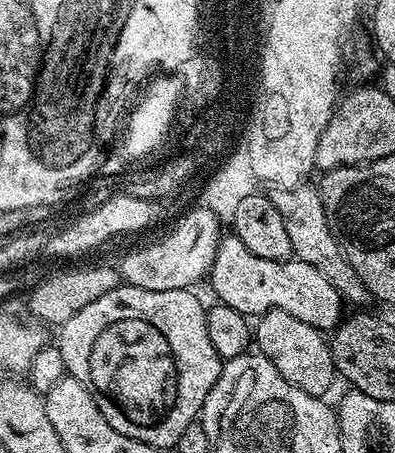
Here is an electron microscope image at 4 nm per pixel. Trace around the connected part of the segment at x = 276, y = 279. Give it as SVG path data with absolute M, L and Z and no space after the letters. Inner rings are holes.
M240 237L222 243L216 252L216 266L208 276L209 283L217 302L247 317L260 317L265 311L283 311L292 313L299 321L308 321L308 325L323 333L333 332L344 318L342 295L320 269L312 269L312 265L293 257L283 263L256 257L256 253L244 249Z

